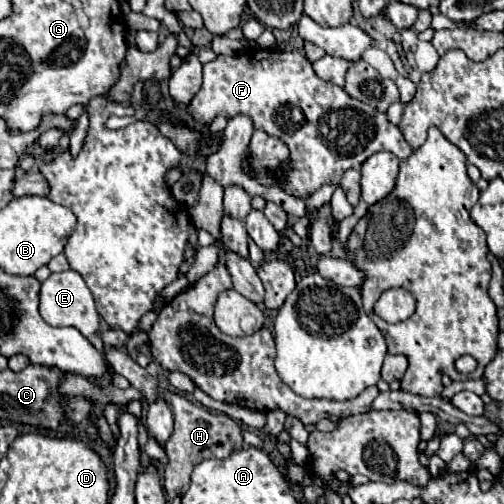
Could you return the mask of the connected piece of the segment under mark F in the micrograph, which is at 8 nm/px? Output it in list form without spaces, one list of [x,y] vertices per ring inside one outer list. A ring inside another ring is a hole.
[[[249,49],[233,57],[219,55],[215,61],[203,65],[203,85],[193,97],[189,111],[199,123],[211,123],[215,115],[225,115],[229,119],[237,113],[245,113],[253,119],[255,129],[263,129],[269,135],[283,139],[289,145],[289,159],[293,163],[293,175],[289,175],[289,187],[285,191],[301,199],[315,193],[325,183],[339,183],[341,175],[347,169],[361,169],[361,165],[379,151],[389,151],[397,159],[407,159],[413,151],[399,127],[387,119],[387,113],[349,97],[345,89],[319,79],[311,63],[299,51],[285,53],[269,49]],[[325,123],[329,127],[329,133],[321,135],[321,125]]]

